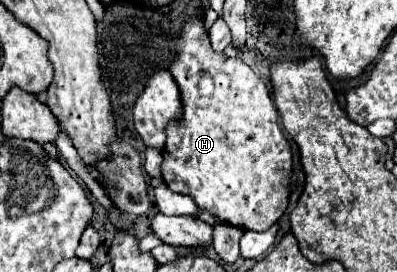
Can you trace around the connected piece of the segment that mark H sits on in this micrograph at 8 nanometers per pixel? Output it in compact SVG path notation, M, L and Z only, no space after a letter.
M194 18L184 26L184 34L180 36L180 60L172 62L170 72L180 86L184 120L168 124L166 146L162 150L162 180L172 192L190 196L198 208L212 212L240 230L268 230L288 206L292 154L278 126L278 110L264 82L238 56L226 58L212 50L208 34L204 32L204 18Z

